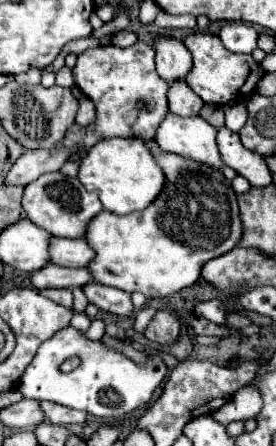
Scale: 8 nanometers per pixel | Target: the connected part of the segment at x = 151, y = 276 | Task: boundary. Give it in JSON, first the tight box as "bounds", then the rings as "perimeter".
{"bounds":[86,141,242,299],"perimeter":[[[146,141],[146,145],[156,153],[168,177],[164,193],[144,213],[128,213],[122,217],[102,211],[88,225],[86,241],[96,249],[96,261],[88,269],[98,283],[156,299],[192,287],[206,261],[232,251],[242,237],[242,221],[232,185],[222,173],[162,153],[156,141]]]}

